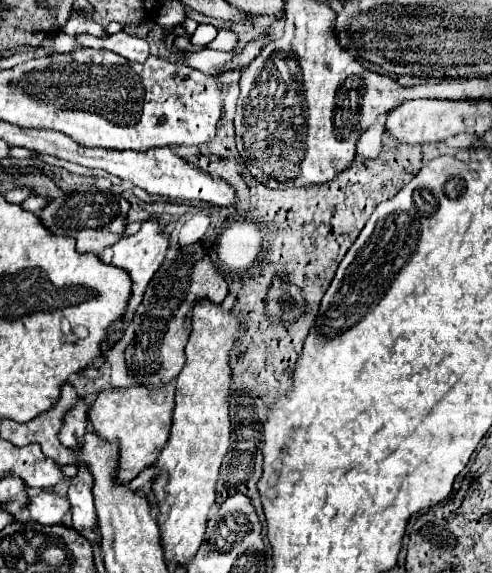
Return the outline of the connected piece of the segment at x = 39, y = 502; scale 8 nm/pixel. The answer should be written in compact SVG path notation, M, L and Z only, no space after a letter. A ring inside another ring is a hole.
M40 491L38 495L28 499L26 509L30 511L32 521L40 525L58 525L62 523L62 517L70 511L70 503L66 497L60 497L48 491Z

